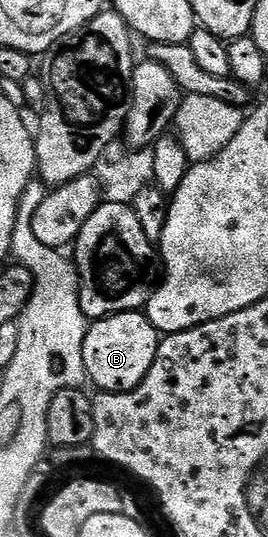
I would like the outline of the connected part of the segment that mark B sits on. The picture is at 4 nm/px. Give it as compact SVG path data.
M140 311L135 313L115 313L109 317L93 320L86 331L86 339L82 343L82 363L84 375L89 382L93 381L95 387L102 393L125 393L134 391L142 379L146 379L146 371L154 367L154 359L158 355L158 347L162 335L150 323L150 319Z

